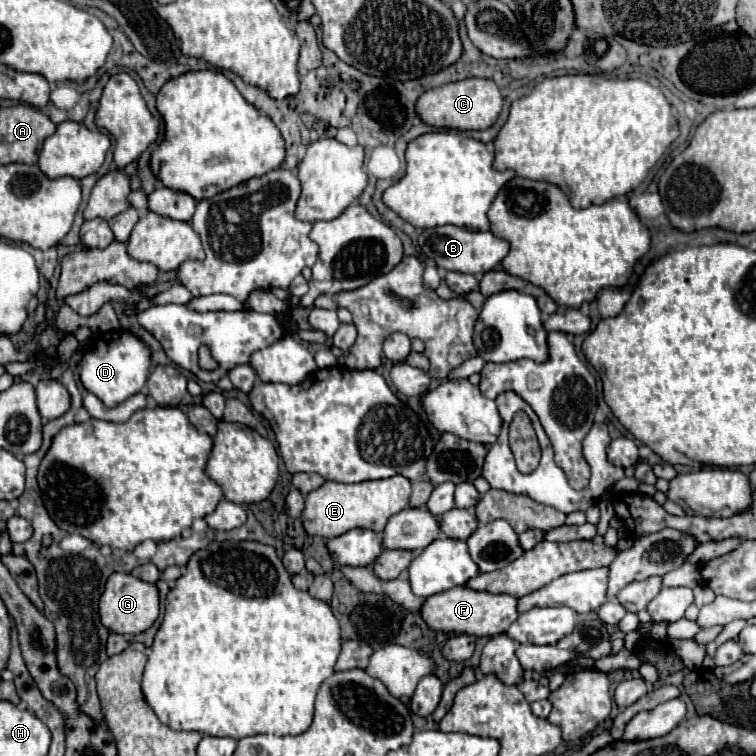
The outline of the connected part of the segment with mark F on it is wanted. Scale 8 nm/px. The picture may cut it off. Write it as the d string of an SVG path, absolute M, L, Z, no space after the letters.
M467 586L451 588L449 592L441 592L441 596L429 596L425 600L421 614L429 628L443 630L443 632L455 632L455 634L471 634L471 636L495 636L509 630L509 626L519 616L519 598L511 594L491 594L491 592L479 592L471 590Z

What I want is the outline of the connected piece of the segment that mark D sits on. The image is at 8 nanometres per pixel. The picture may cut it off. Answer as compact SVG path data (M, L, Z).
M115 330L115 332L107 332L105 336L93 338L85 344L79 378L87 392L95 394L109 408L115 408L129 396L141 392L141 388L149 378L149 368L151 368L149 344L137 338L129 330Z

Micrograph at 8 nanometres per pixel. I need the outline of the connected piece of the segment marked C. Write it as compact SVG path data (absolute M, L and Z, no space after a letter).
M465 78L439 88L425 90L417 100L417 114L425 124L449 130L485 130L489 128L503 106L499 86L487 78Z

